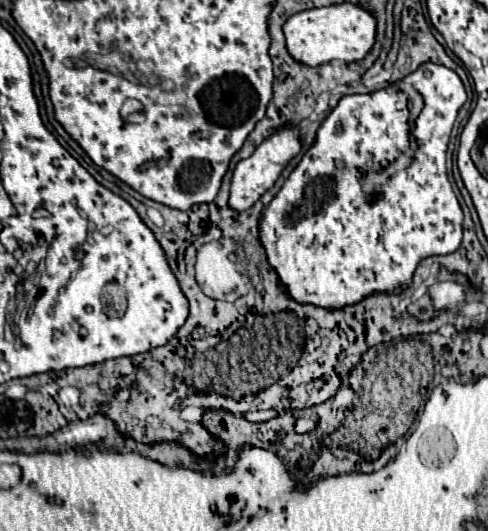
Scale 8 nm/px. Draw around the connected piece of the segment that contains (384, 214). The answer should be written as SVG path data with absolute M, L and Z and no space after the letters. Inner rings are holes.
M434 62L418 66L418 70L406 78L410 78L410 84L416 90L426 90L426 104L418 116L414 132L420 144L420 152L414 156L410 166L394 172L386 184L372 186L372 192L366 190L366 184L362 182L366 174L364 170L386 170L394 164L400 150L410 146L408 108L406 102L400 104L398 94L390 90L350 94L344 96L338 106L324 118L316 132L316 142L302 154L298 166L290 172L280 192L262 210L258 230L268 264L274 268L284 292L300 304L340 310L344 306L362 302L374 292L400 294L412 286L412 274L424 258L452 254L460 248L464 214L446 174L446 150L456 114L466 102L466 90L454 70ZM340 122L346 124L342 134L334 130Z

